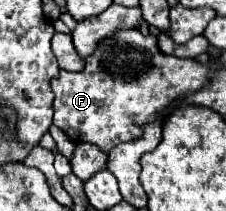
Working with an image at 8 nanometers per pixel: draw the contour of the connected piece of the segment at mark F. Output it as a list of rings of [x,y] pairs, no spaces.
[[[130,29],[118,33],[114,39],[104,41],[90,57],[84,59],[86,67],[80,73],[60,71],[60,77],[52,81],[54,99],[54,125],[58,125],[74,143],[86,141],[98,145],[102,151],[110,151],[114,145],[138,139],[142,135],[142,125],[160,117],[160,113],[180,95],[196,93],[208,75],[208,67],[196,63],[194,59],[178,59],[160,53],[156,37],[144,37],[140,31]]]

